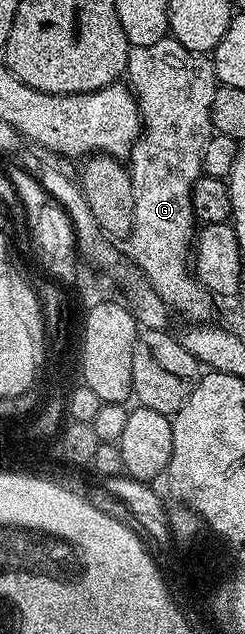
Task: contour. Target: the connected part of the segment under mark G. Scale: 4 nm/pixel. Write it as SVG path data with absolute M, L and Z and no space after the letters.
M166 36L162 40L158 40L158 44L150 44L149 46L133 46L128 51L128 69L126 71L126 82L130 87L133 94L136 96L136 103L138 104L138 108L140 109L140 117L142 119L142 133L139 138L136 139L136 143L132 146L132 153L130 155L130 173L132 175L132 187L134 188L134 220L132 221L132 232L128 235L126 239L126 245L129 246L129 250L126 250L127 257L129 259L132 258L136 263L134 263L135 269L139 271L139 273L144 275L145 283L154 291L158 292L158 296L162 296L162 300L167 303L171 303L173 301L172 294L184 294L187 292L191 286L194 286L194 278L190 273L190 255L194 250L194 235L198 230L198 223L196 221L196 214L192 210L192 185L202 177L202 171L200 169L200 165L202 164L202 156L204 155L204 149L206 148L206 144L210 139L212 139L212 135L214 133L212 128L212 121L210 120L210 104L214 104L214 92L216 91L216 87L218 85L216 80L216 70L212 67L212 60L208 54L199 54L198 52L194 52L190 48L186 48L182 44L178 44L178 40L171 36Z

